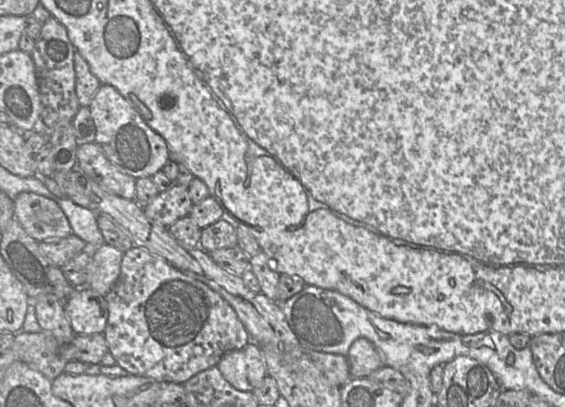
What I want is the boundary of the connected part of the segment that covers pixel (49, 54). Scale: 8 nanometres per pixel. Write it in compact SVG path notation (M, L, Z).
M50 16L35 38L35 45L30 53L36 71L36 78L41 100L41 119L53 128L60 120L73 120L80 104L76 95L76 74L74 67L75 47L71 43L66 27L55 17Z

